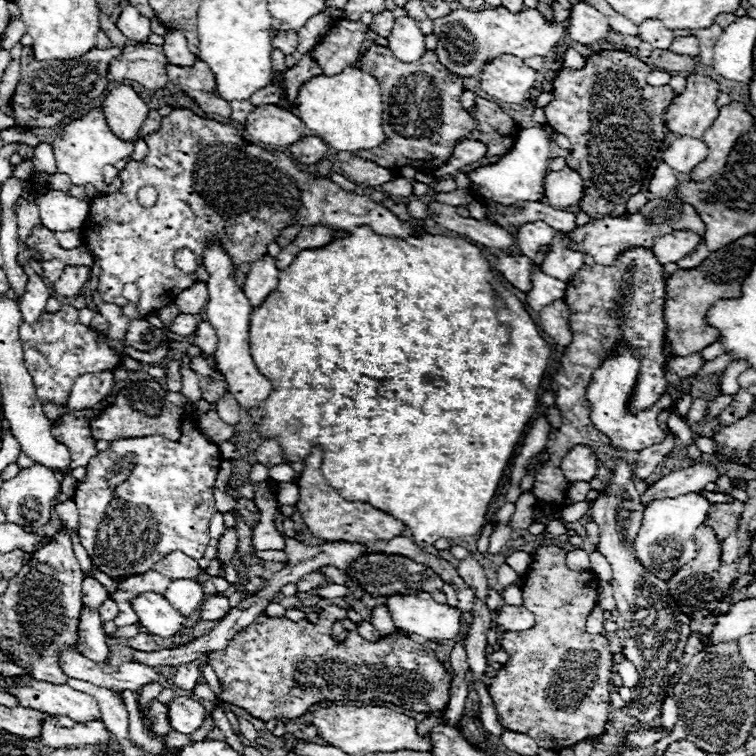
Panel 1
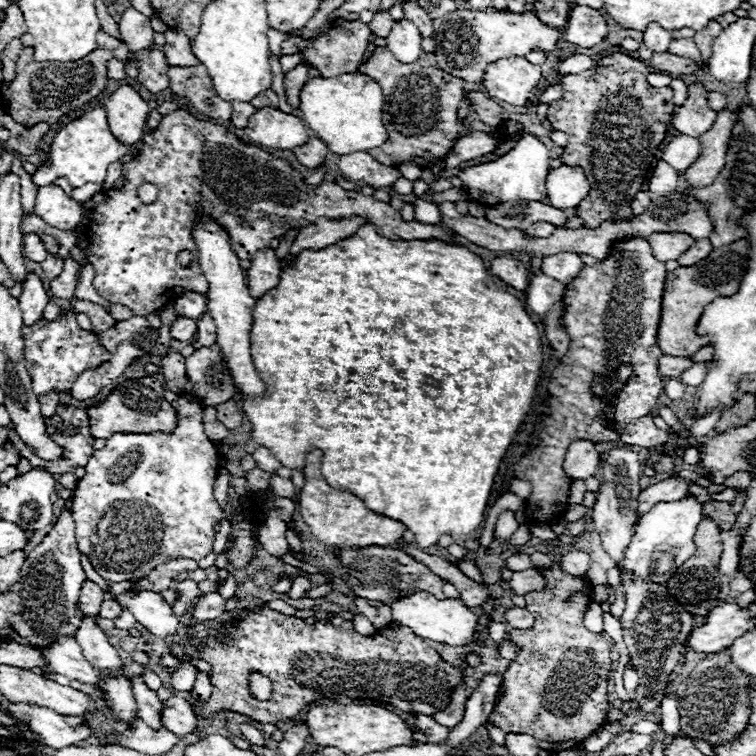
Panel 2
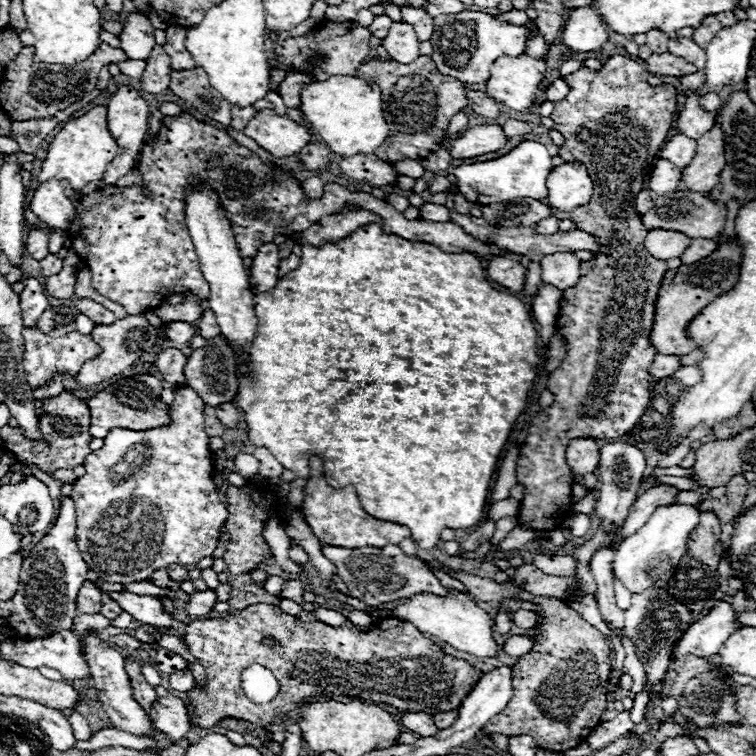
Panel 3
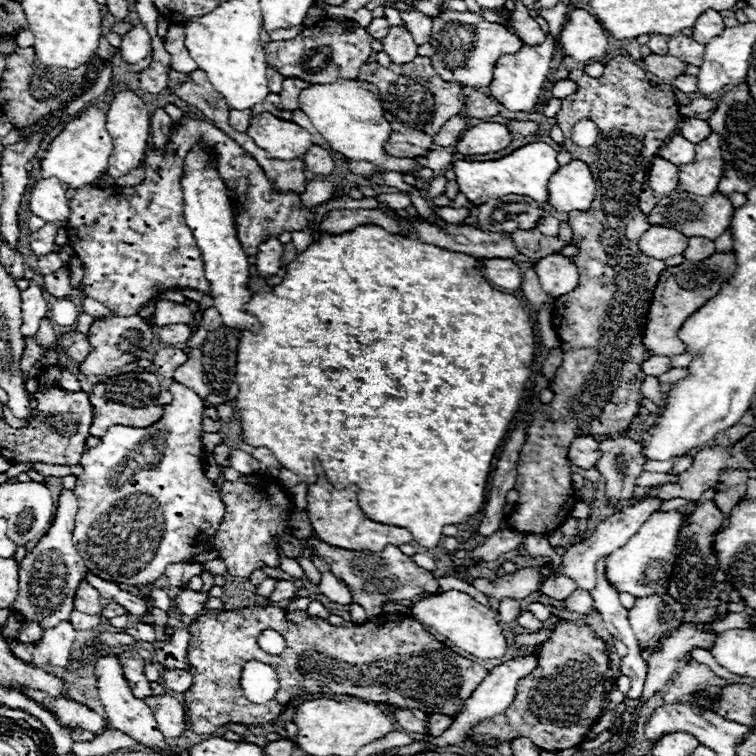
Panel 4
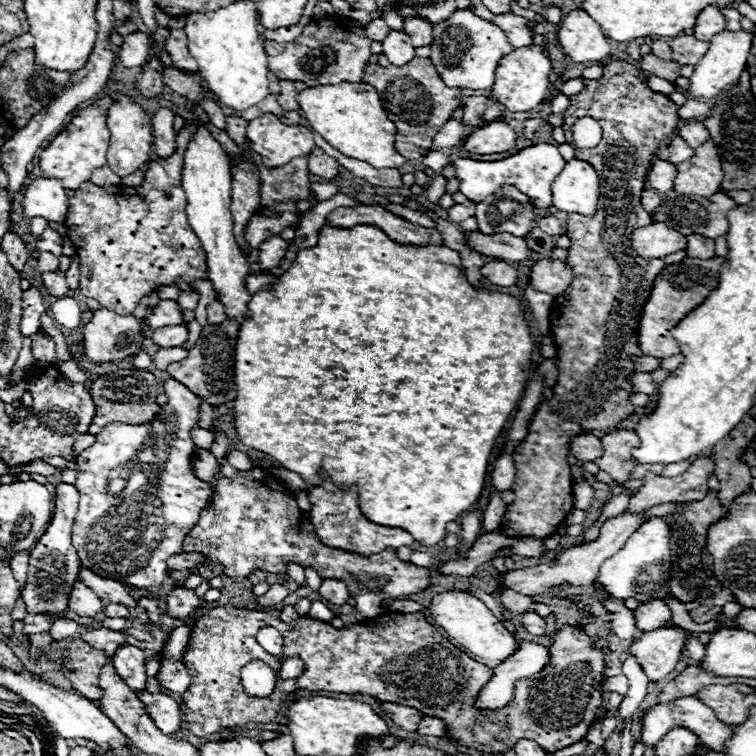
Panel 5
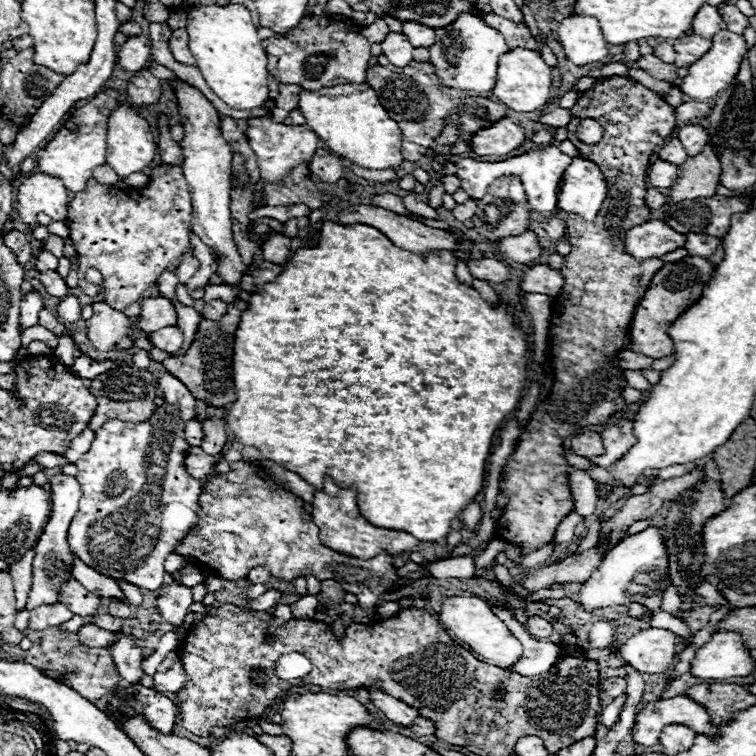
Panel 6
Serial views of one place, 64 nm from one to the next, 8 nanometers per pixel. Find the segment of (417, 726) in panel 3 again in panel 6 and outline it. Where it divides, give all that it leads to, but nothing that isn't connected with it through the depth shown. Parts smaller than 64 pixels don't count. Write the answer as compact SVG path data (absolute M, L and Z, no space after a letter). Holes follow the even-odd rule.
M368 686L366 690L368 690L368 694L370 694L372 704L374 704L380 712L384 712L388 720L392 720L392 722L396 722L396 724L402 724L402 726L408 726L408 724L412 724L414 718L418 716L418 710L414 710L414 708L410 708L408 704L392 698L392 696L386 694L386 692L376 690L376 688L372 688L372 686Z

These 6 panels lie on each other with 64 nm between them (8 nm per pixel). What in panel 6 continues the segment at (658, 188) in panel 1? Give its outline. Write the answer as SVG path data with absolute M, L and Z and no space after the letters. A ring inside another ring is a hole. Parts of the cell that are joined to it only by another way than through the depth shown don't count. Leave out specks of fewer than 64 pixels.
M654 160L654 164L648 168L648 182L654 188L670 188L676 180L676 166L666 164L664 160Z

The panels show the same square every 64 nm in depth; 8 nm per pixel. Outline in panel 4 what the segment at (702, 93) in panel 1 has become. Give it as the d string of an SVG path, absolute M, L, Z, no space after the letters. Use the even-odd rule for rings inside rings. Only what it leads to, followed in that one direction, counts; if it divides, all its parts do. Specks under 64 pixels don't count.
M684 118L678 128L680 128L680 134L692 144L698 144L710 136L710 126L706 124L706 120L700 120L700 118Z

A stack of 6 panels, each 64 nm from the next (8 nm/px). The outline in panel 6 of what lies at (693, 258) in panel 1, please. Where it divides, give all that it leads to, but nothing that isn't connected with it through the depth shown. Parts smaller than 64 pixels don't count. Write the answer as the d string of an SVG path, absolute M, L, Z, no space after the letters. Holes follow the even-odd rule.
M686 234L686 244L684 248L688 250L690 256L700 256L700 258L710 258L720 244L720 238L706 236L706 234Z

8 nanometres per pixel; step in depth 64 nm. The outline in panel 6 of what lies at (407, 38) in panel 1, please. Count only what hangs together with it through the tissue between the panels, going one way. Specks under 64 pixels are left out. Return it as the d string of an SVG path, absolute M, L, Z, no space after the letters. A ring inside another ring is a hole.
M390 32L386 36L386 40L380 44L382 46L382 54L390 60L390 64L404 68L412 62L412 44L406 40L404 34L398 32Z

